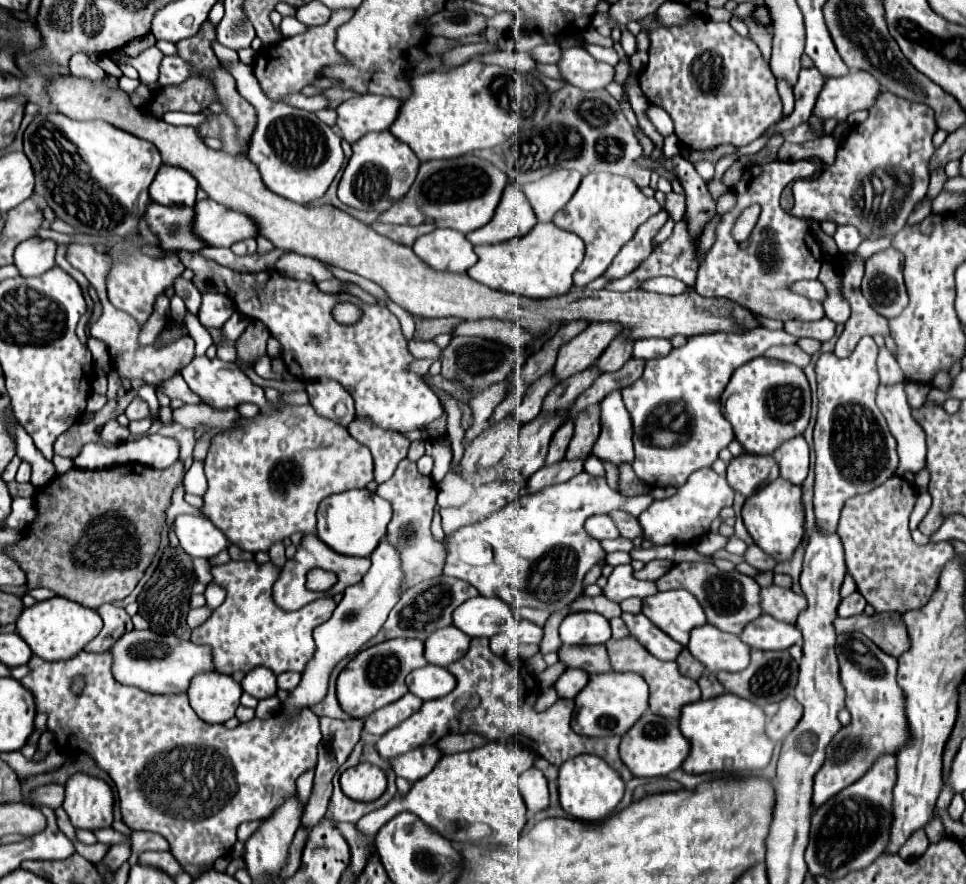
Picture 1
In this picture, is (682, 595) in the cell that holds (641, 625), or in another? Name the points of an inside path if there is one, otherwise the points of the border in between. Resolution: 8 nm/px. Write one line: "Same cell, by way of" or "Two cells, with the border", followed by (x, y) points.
Two cells, with the border (641, 612), (658, 629), (667, 633), (674, 641), (683, 646)

